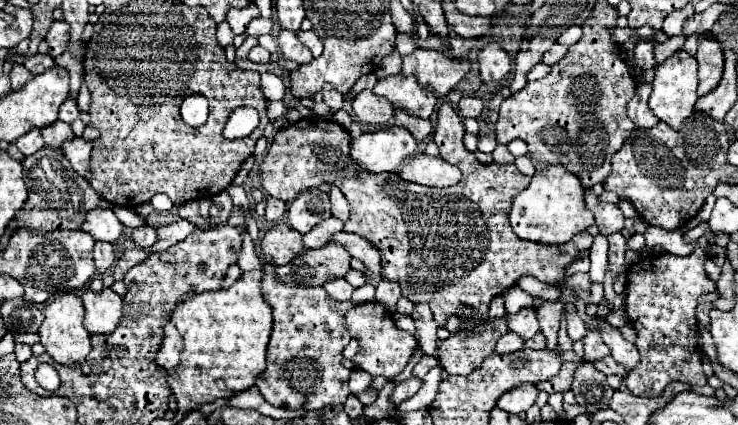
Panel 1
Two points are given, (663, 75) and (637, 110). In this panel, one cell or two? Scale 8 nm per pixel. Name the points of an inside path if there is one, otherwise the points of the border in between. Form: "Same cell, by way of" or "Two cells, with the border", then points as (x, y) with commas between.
Two cells, with the border (652, 83), (653, 90), (650, 99), (648, 100), (648, 106), (650, 107), (651, 113), (654, 114), (656, 118), (659, 118), (659, 121)

